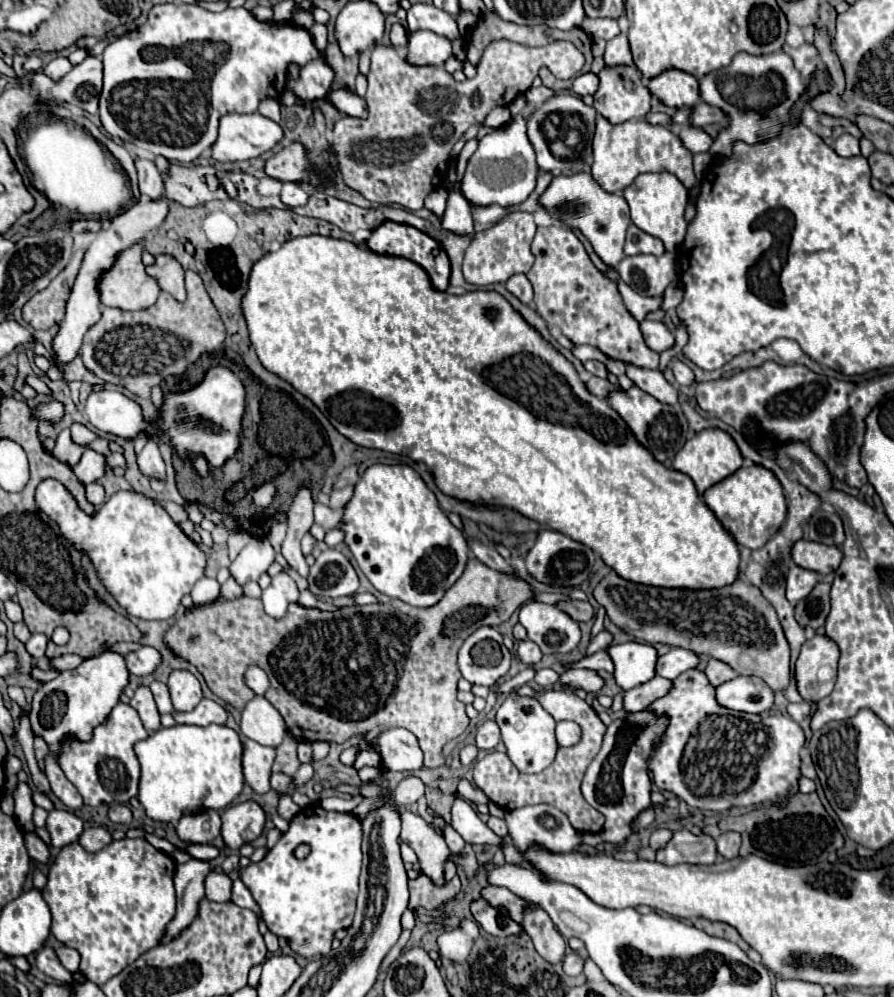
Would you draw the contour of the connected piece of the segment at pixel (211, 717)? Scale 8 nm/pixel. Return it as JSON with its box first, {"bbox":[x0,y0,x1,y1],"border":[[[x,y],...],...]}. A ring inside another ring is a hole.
{"bbox":[174,698,228,726],"border":[[[204,698],[192,712],[174,712],[174,718],[178,724],[196,724],[196,726],[208,726],[208,724],[226,724],[228,712],[214,700]]]}

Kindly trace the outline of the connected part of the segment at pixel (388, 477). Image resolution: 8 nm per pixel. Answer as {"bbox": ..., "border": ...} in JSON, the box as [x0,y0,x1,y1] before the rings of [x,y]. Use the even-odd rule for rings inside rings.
{"bbox":[344,466,468,608],"border":[[[370,466],[344,512],[346,544],[376,590],[416,608],[430,608],[462,576],[468,544],[440,510],[436,496],[410,466]]]}

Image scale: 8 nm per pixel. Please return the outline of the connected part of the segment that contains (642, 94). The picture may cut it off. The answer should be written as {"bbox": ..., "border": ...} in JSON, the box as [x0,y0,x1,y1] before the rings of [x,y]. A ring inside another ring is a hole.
{"bbox":[594,66,650,124],"border":[[[606,66],[598,72],[598,90],[594,94],[594,110],[610,124],[622,124],[632,118],[644,118],[650,112],[650,92],[642,84],[640,70],[636,66]]]}

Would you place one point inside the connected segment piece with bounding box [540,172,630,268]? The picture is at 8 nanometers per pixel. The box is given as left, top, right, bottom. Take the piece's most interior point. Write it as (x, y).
(603, 218)

